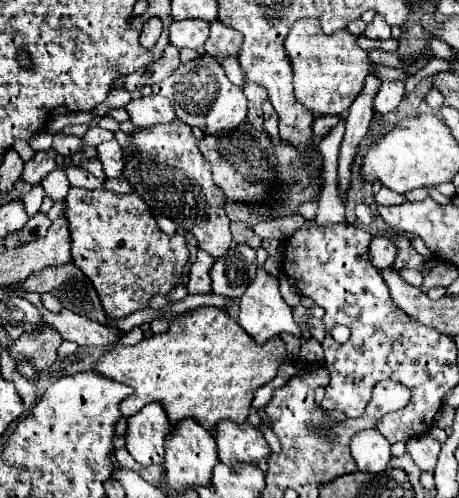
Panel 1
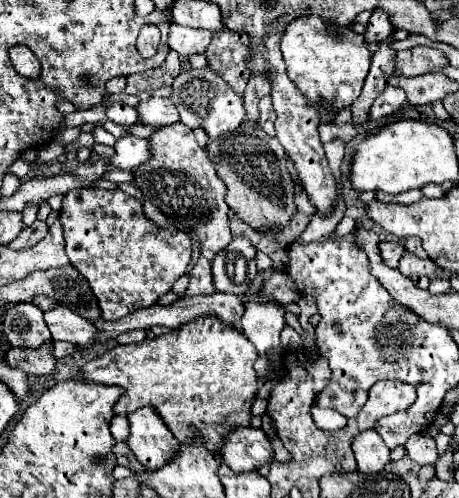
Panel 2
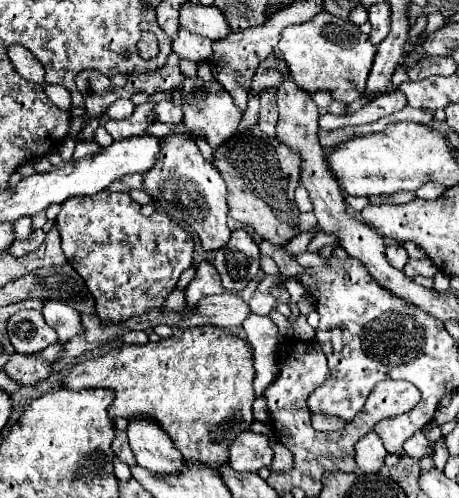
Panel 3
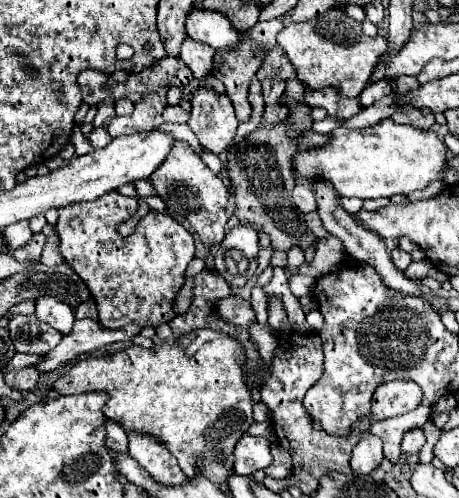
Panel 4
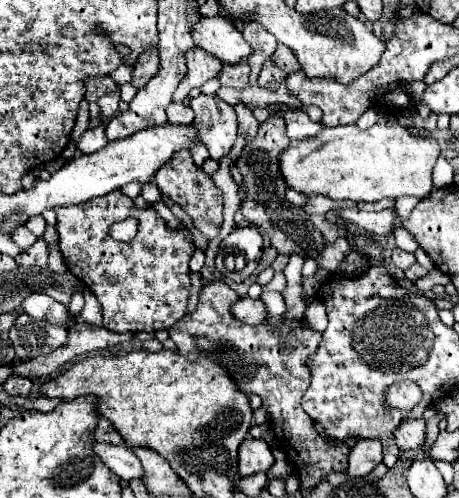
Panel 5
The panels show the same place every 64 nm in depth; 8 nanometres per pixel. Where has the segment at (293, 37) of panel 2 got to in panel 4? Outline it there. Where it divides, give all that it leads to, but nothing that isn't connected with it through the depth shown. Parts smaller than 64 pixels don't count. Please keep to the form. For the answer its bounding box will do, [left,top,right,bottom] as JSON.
[276,8,386,96]

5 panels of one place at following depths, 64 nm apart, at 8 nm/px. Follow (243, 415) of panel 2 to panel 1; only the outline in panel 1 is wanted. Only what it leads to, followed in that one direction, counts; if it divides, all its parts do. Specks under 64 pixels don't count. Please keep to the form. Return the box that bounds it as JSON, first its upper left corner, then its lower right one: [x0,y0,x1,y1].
[92,308,286,432]

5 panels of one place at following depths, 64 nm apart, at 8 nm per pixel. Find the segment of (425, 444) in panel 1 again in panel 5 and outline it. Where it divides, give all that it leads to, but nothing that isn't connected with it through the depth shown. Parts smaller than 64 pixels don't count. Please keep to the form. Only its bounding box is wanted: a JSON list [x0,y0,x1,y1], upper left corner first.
[394,418,424,450]

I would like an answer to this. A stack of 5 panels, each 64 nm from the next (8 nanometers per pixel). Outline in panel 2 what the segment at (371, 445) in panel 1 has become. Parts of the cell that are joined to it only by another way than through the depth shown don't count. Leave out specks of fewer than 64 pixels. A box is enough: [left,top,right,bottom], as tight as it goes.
[352,430,390,474]

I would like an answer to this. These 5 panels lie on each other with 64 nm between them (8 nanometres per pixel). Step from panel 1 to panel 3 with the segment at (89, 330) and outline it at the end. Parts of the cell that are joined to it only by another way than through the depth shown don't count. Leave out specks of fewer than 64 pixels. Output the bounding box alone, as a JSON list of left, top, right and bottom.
[42,300,82,342]

